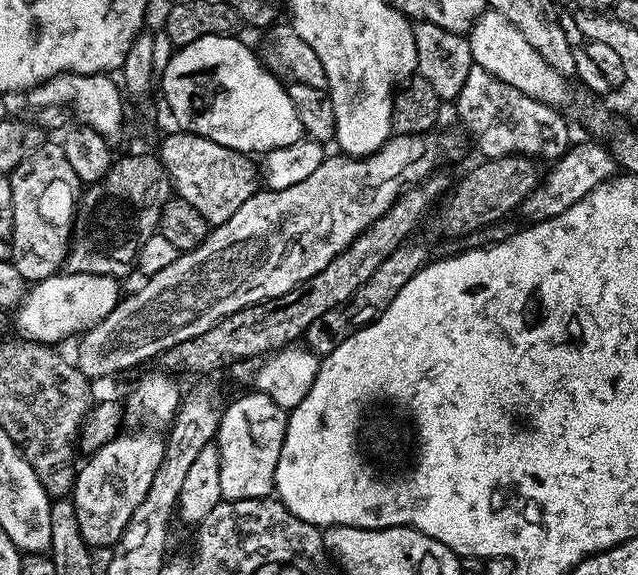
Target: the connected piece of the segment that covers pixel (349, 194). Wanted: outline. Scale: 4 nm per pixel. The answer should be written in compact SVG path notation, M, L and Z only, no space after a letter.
M430 131L427 133L397 133L390 136L379 151L370 157L348 155L326 156L321 166L307 179L286 190L262 188L253 193L243 207L227 219L227 223L212 226L206 238L190 253L182 253L163 271L148 278L138 293L133 293L118 301L99 324L85 330L80 338L75 364L87 379L109 377L124 369L133 369L152 357L160 358L171 347L203 331L211 331L216 321L223 320L240 309L251 307L260 301L275 299L307 279L311 279L327 263L335 259L351 242L365 232L375 219L379 219L393 206L393 200L401 190L425 180L438 168L437 165L448 153L460 147L461 141L453 133Z

